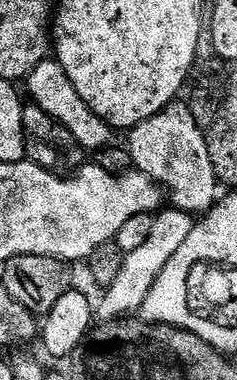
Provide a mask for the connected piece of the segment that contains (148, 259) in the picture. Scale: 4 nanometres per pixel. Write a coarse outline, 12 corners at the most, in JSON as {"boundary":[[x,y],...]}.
{"boundary":[[167,207],[124,254],[96,316],[138,312],[157,275],[188,239],[194,216]]}

